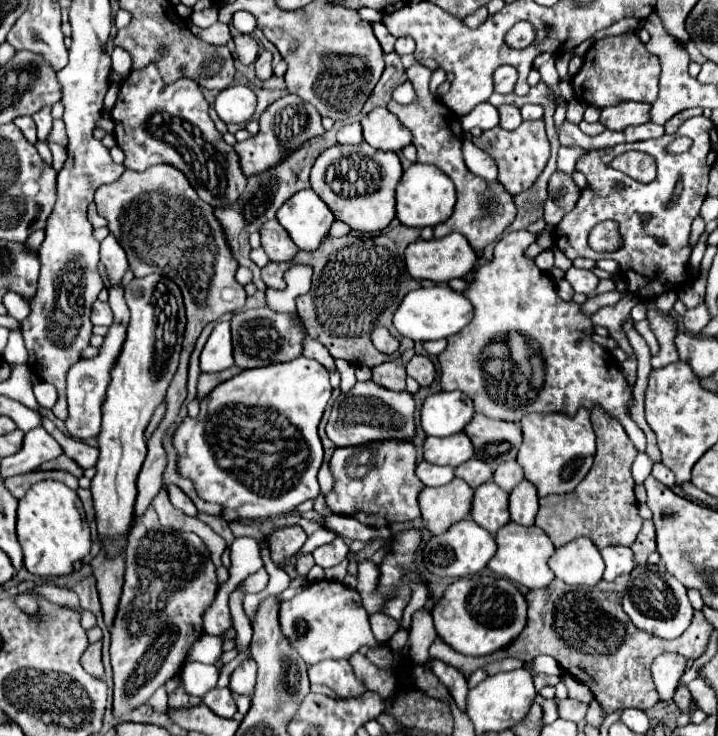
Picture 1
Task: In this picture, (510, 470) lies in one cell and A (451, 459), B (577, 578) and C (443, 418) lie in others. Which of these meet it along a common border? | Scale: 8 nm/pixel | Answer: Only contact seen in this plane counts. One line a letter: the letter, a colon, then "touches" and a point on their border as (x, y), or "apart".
A: apart
B: apart
C: apart

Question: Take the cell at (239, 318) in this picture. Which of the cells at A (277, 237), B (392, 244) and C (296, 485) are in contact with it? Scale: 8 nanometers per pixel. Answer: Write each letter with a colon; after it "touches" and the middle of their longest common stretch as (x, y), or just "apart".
A: apart
B: touches (303, 323)
C: touches (272, 364)

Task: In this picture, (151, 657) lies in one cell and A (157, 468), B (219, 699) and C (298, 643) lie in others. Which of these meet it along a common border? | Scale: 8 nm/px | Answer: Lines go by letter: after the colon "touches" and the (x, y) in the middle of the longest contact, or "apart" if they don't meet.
A: touches (145, 510)
B: apart
C: apart

